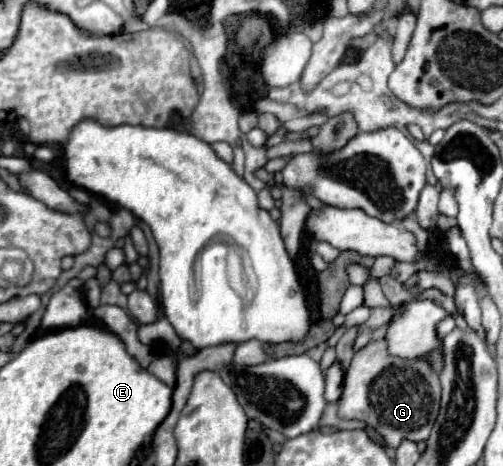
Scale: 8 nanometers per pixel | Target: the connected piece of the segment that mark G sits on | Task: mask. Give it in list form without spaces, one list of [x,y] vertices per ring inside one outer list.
[[[371,341],[355,353],[343,379],[343,393],[337,401],[341,419],[359,419],[375,429],[389,447],[397,449],[401,441],[425,441],[439,413],[441,385],[439,375],[423,361],[405,361],[387,353],[385,341]]]

